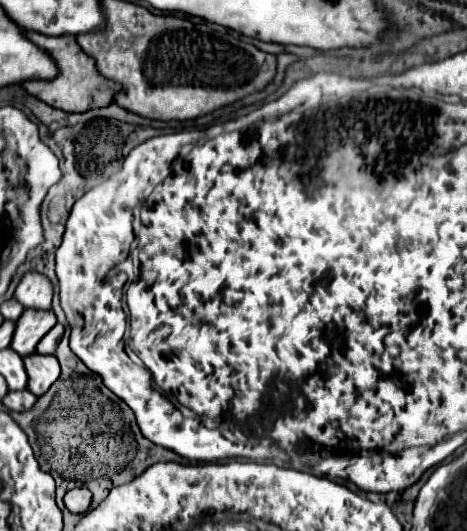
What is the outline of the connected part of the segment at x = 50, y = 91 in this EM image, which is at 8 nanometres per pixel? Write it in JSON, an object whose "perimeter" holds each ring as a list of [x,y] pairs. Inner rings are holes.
{"perimeter":[[[25,32],[25,36],[35,46],[45,50],[53,58],[55,66],[59,68],[59,74],[53,80],[25,80],[23,88],[31,96],[37,96],[41,102],[45,102],[53,108],[59,108],[63,112],[85,112],[89,108],[101,108],[101,106],[107,106],[107,104],[113,102],[113,94],[119,88],[115,86],[115,82],[103,78],[95,70],[93,58],[89,58],[79,48],[79,44],[75,42],[75,36],[69,36],[69,34],[65,34],[65,36],[45,36],[45,34],[39,34],[39,32]]]}

